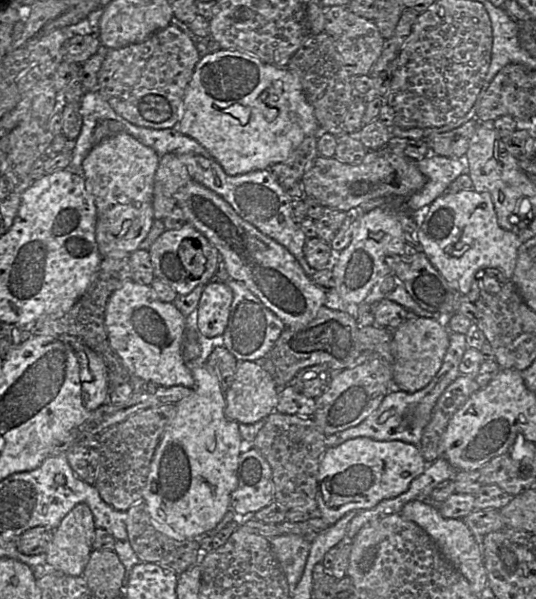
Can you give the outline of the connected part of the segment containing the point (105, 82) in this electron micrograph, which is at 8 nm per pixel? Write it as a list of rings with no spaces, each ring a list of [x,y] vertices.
[[[170,23],[143,42],[109,49],[96,90],[119,116],[136,126],[177,129],[185,90],[200,58],[192,39]]]

